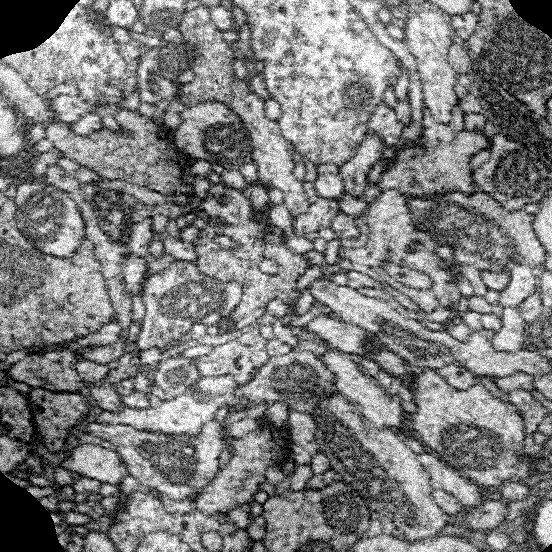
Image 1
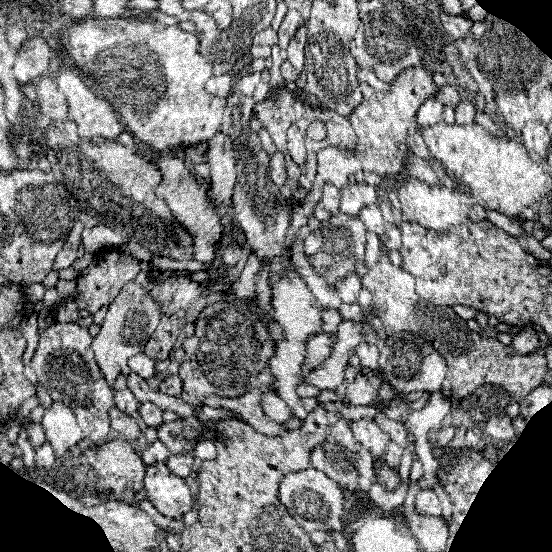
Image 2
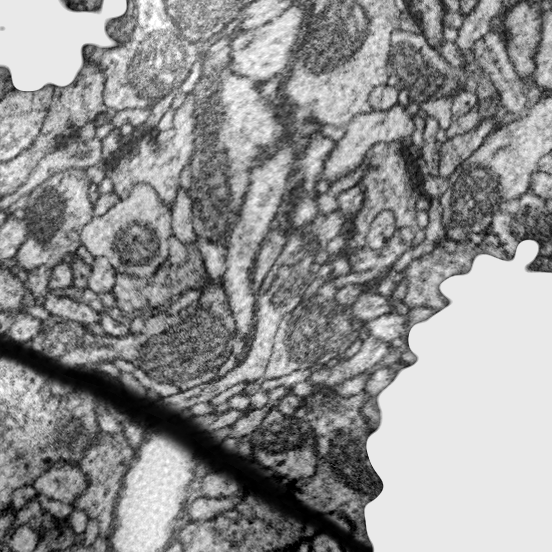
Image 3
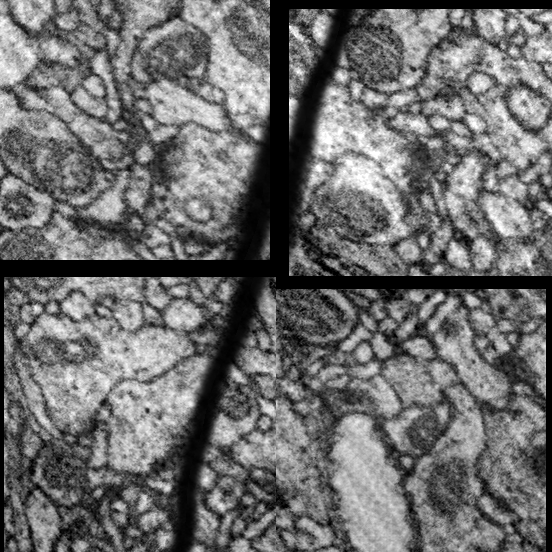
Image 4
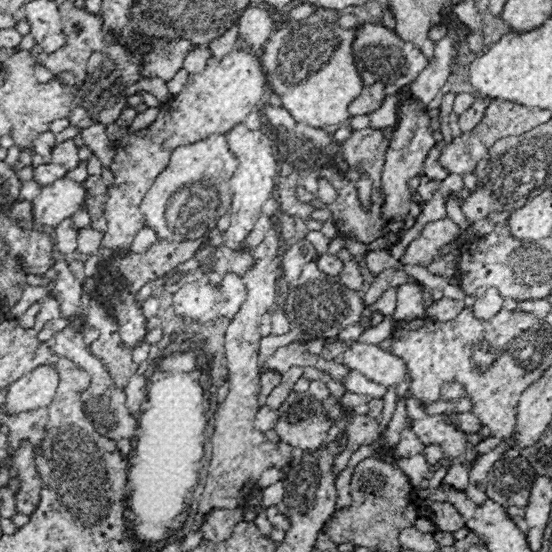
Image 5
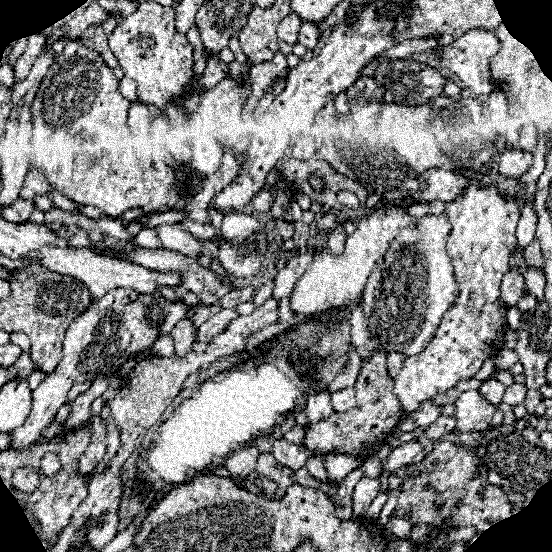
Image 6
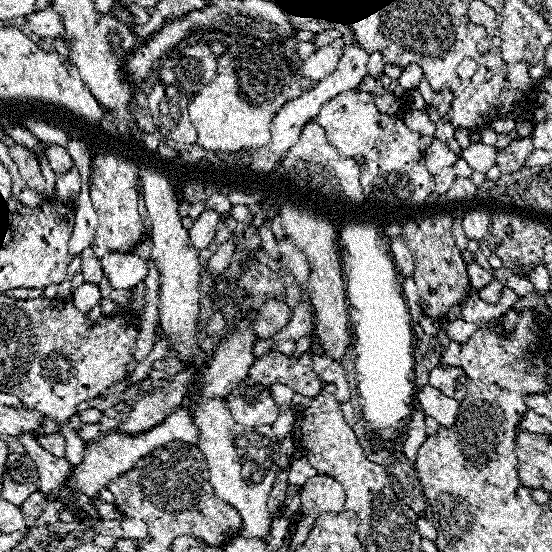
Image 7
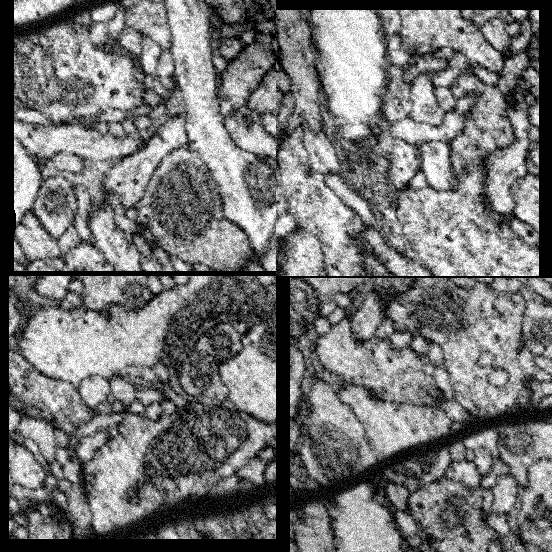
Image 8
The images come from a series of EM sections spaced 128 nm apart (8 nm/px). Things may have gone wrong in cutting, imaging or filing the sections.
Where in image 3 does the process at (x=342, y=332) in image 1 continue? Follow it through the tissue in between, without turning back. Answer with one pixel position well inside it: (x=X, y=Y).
(x=363, y=132)

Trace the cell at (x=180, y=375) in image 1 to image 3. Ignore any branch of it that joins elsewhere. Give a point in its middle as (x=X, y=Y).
(x=103, y=276)

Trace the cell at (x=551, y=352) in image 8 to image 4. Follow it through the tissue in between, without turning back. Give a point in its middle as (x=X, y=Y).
(x=490, y=22)

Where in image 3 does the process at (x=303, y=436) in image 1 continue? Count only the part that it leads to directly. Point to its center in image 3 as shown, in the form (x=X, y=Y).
(x=181, y=212)

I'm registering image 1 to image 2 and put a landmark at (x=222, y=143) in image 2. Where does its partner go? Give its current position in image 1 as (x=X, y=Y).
(x=400, y=352)

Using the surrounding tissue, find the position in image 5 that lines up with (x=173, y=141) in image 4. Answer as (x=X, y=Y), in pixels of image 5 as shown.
(x=397, y=151)

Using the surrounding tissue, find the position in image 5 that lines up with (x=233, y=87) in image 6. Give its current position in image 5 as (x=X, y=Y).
(x=451, y=206)

